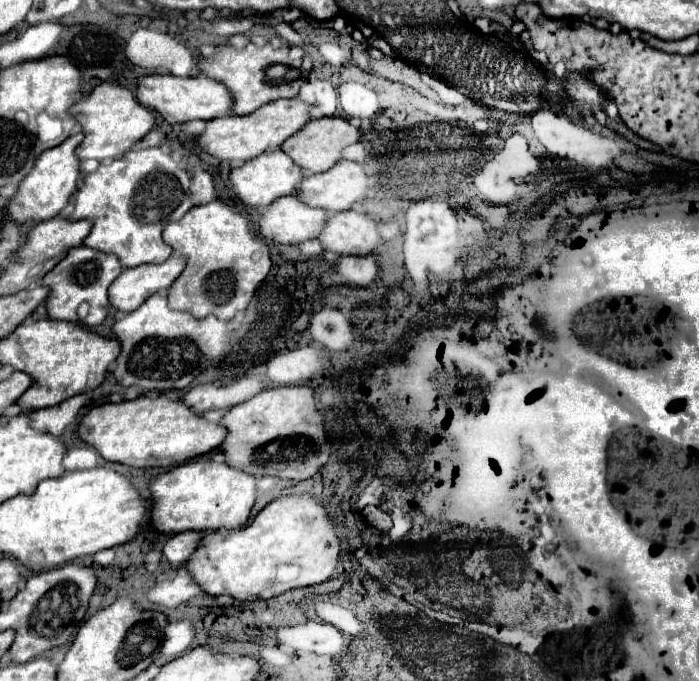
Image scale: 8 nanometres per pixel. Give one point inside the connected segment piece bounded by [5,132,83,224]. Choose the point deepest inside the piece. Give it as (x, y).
(45, 191)

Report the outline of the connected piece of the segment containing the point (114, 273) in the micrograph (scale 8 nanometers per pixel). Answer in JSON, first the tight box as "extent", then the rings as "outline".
{"extent":[41,246,123,328],"outline":[[[77,246],[67,252],[67,256],[43,276],[41,286],[49,286],[49,298],[45,298],[47,316],[51,320],[77,322],[85,328],[99,326],[109,310],[109,284],[123,272],[121,262],[113,254],[91,250],[87,246]]]}

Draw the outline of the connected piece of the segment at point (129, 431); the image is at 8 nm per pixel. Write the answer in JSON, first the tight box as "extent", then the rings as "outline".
{"extent":[75,394,225,468],"outline":[[[143,394],[135,400],[95,406],[75,428],[81,442],[93,446],[105,462],[133,468],[165,468],[211,452],[225,438],[225,428],[193,414],[189,406],[167,396]]]}

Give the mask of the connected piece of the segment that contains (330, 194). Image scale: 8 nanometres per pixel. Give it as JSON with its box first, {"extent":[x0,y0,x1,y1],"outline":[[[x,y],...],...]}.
{"extent":[299,160,365,212],"outline":[[[341,160],[325,174],[313,174],[301,182],[299,200],[307,206],[331,212],[349,210],[357,200],[365,198],[365,170],[357,162]]]}

